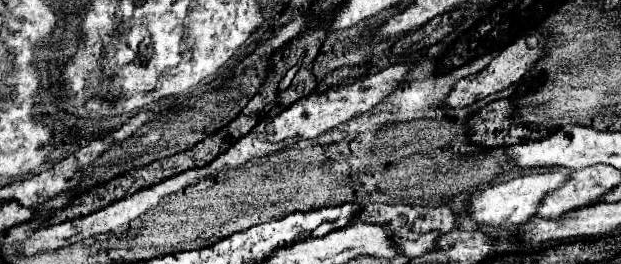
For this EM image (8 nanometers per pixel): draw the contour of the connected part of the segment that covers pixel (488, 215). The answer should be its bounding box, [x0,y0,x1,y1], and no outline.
[469,168,573,228]

